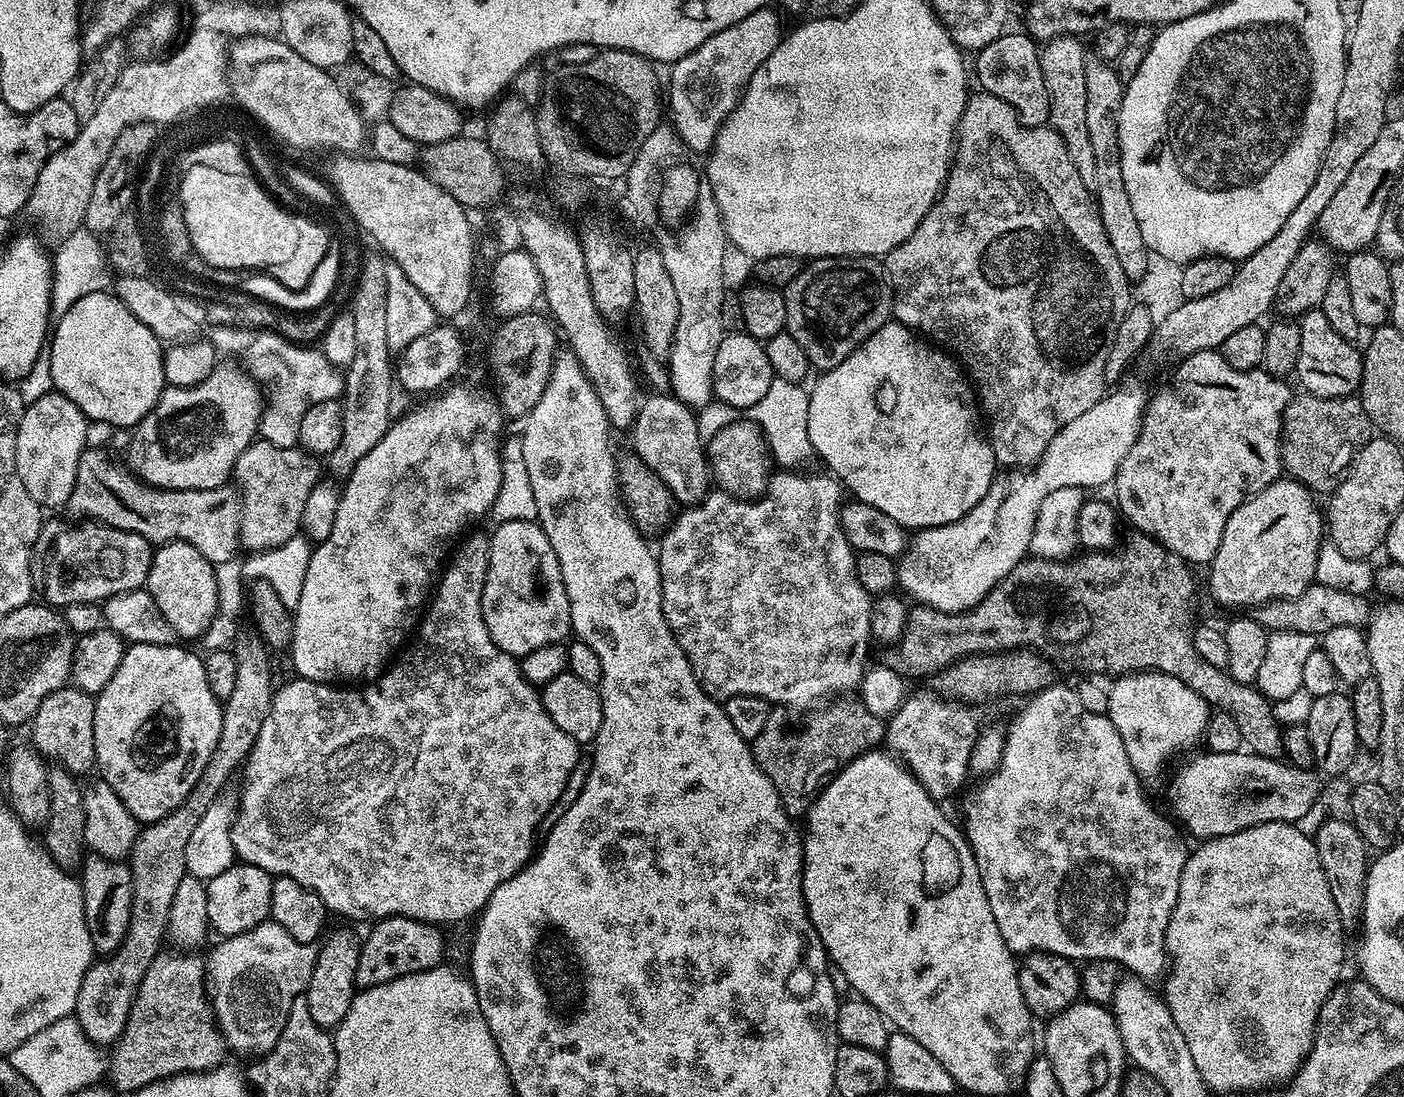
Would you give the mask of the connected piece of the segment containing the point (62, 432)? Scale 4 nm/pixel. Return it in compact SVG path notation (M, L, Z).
M55 390L27 405L15 436L15 470L26 492L43 509L65 507L77 482L90 422L84 412Z

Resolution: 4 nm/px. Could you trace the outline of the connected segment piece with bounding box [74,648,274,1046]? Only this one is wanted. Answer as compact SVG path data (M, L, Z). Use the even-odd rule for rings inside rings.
M248 648L245 652L236 652L236 661L238 683L234 685L230 698L223 701L222 734L218 734L218 746L214 746L214 754L210 756L202 778L170 814L147 825L137 835L132 847L132 913L124 944L111 956L93 963L82 978L74 1017L86 1038L97 1046L115 1045L123 1036L142 978L146 970L150 970L150 962L154 962L156 955L165 947L170 906L178 891L178 882L182 882L186 874L186 842L190 842L190 834L194 834L194 826L198 826L202 814L206 814L206 810L210 810L212 803L221 795L220 790L231 772L239 762L240 766L247 759L258 738L258 730L262 730L268 707L272 705L274 683L272 684L272 668L268 665L267 658L258 649Z

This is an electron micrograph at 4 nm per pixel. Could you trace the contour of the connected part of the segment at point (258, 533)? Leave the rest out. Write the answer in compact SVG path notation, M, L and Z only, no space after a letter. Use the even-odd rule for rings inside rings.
M265 438L257 439L240 455L234 469L234 480L240 494L240 540L245 549L263 552L265 548L280 546L301 531L300 519L306 498L310 498L310 490L321 479L320 468L316 464L319 463L299 447L274 446Z

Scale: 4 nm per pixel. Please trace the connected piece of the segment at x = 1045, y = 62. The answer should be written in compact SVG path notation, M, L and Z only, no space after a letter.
M1059 36L1040 48L1042 78L1046 78L1046 94L1050 98L1048 124L1057 129L1062 142L1066 142L1066 150L1081 176L1091 178L1094 174L1094 149L1090 146L1090 133L1086 131L1085 55L1086 44L1079 36Z

